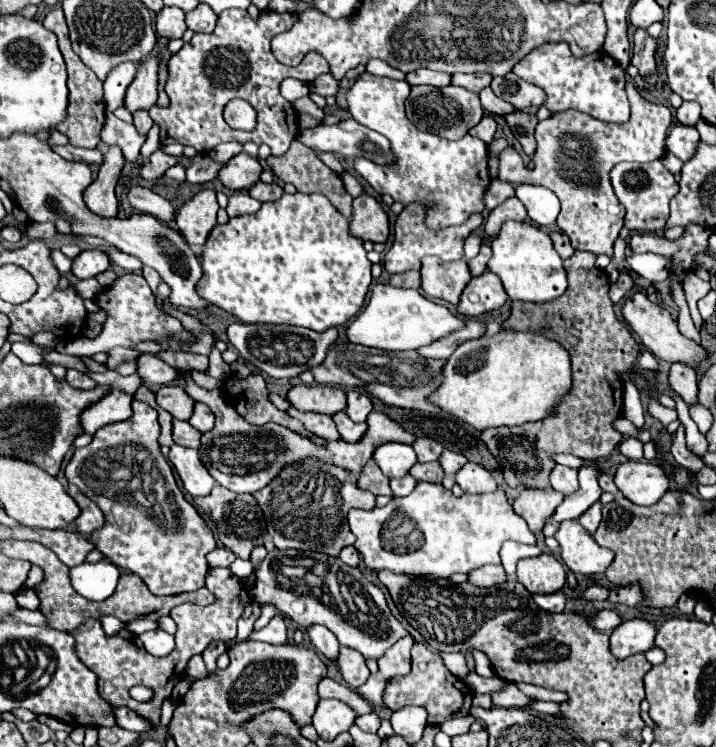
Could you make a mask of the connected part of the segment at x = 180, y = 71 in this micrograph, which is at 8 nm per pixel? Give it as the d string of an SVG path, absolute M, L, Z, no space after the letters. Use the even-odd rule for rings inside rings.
M226 9L218 15L216 29L210 35L196 33L192 41L184 43L184 47L168 61L168 81L164 89L170 105L156 105L148 111L152 121L160 127L160 143L182 143L194 147L198 153L208 153L226 141L238 141L242 145L252 141L256 145L268 145L274 155L284 155L292 143L292 135L296 137L300 127L296 109L292 111L292 103L288 103L278 91L280 81L294 77L310 83L318 75L330 71L320 53L308 53L298 67L288 67L276 61L270 51L270 41L274 35L288 31L294 23L296 13L280 15L264 11L258 19L252 19L246 9ZM234 97L246 99L256 109L258 125L254 131L236 131L222 119L224 105Z

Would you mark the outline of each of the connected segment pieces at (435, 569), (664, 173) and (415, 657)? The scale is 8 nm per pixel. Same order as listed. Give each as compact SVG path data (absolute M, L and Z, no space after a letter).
M418 483L410 495L394 497L382 509L380 507L374 507L370 511L350 509L348 519L350 519L350 529L356 535L354 547L368 569L374 569L374 571L388 569L392 573L404 573L410 577L448 579L452 573L468 573L482 565L500 565L498 551L502 543L508 539L522 541L522 543L530 539L530 545L536 545L534 533L530 533L524 517L516 515L504 491L456 497L452 491L444 489L440 483Z
M660 159L652 163L618 163L612 173L612 187L618 201L626 207L624 225L630 231L660 231L668 219L668 203L678 191L678 183Z
M414 643L412 647L412 671L404 677L394 677L388 681L386 691L384 691L384 703L388 709L398 711L406 705L418 705L428 711L428 723L430 725L442 725L446 719L454 715L468 715L470 703L472 703L474 693L464 685L462 679L452 675L440 655L436 651L430 651L422 643Z

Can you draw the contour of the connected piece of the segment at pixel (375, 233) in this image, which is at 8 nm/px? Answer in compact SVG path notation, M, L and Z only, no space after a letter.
M366 193L354 199L352 217L348 221L350 233L356 233L356 237L362 241L384 243L388 237L388 213L384 211L380 201Z

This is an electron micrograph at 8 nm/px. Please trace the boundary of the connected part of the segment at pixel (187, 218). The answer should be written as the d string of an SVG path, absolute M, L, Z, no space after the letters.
M202 189L176 211L176 225L190 245L204 245L208 233L216 225L216 213L216 191Z

